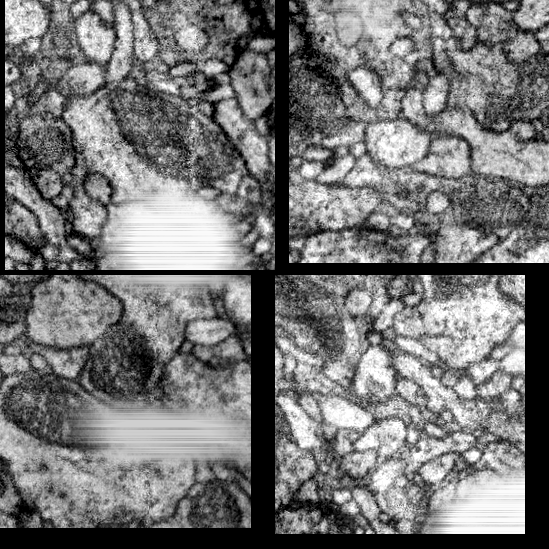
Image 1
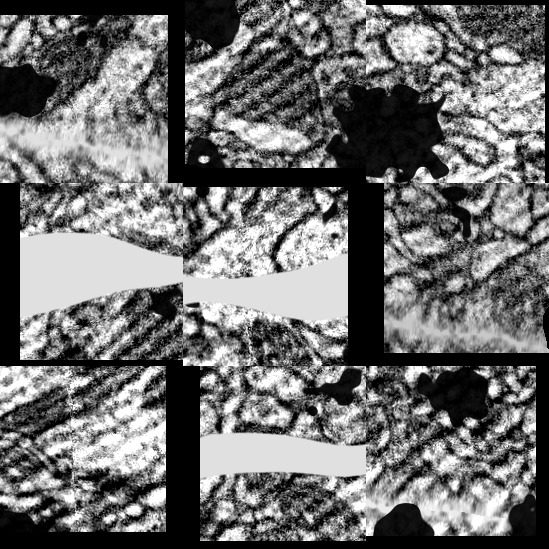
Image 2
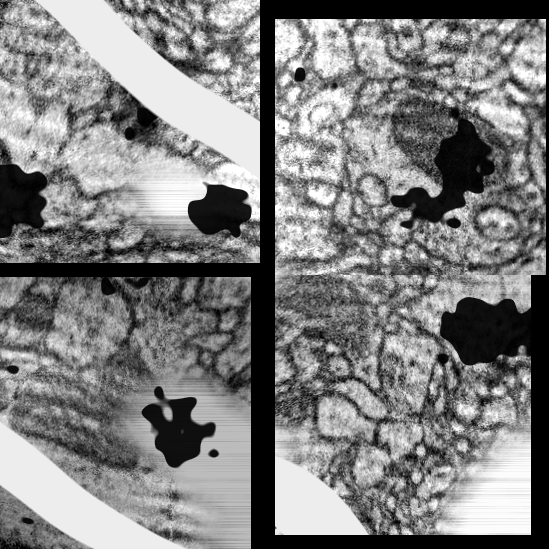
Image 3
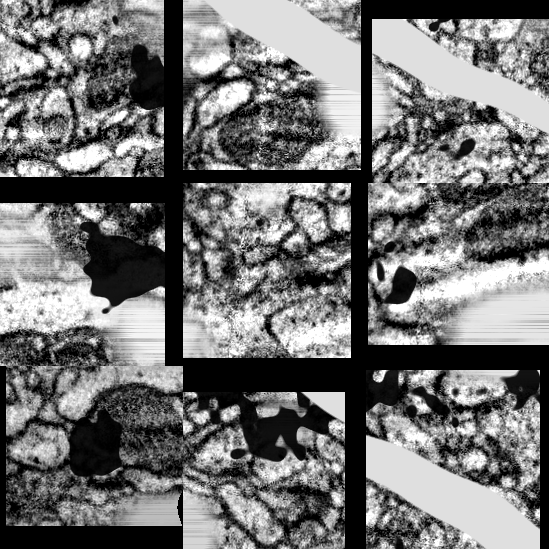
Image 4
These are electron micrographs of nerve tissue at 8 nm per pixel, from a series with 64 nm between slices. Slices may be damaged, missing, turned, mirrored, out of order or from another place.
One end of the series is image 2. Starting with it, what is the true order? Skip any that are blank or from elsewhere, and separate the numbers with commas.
2, 1, 4, 3

